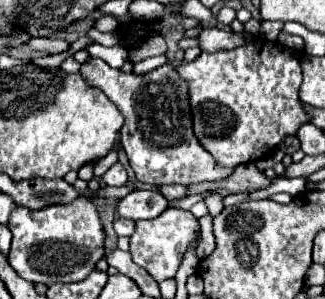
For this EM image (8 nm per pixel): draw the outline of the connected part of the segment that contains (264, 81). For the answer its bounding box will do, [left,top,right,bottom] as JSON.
[175,38,309,168]

